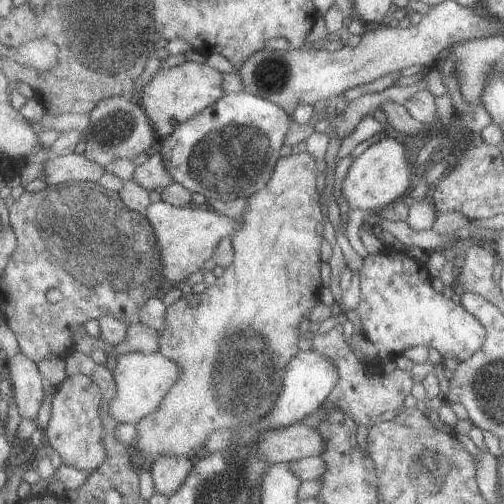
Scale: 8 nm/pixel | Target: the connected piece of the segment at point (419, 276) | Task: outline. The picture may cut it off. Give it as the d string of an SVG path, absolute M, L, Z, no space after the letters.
M389 247L380 254L369 254L364 259L360 272L361 302L356 309L361 316L361 330L379 348L380 360L387 361L403 355L412 346L424 345L436 348L444 358L453 358L461 363L484 346L487 338L486 328L475 316L472 316L463 303L457 304L446 298L432 286L428 264L410 256L407 251Z

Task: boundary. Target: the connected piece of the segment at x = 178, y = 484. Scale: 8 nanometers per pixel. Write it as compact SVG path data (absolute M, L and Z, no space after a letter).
M160 457L152 468L156 492L169 499L174 497L187 484L195 463L190 457Z

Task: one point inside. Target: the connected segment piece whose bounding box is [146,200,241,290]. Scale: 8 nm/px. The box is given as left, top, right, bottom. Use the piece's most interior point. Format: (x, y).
(188, 237)

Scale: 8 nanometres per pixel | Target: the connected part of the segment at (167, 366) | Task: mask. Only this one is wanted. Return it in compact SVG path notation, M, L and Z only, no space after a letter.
M138 351L119 357L114 372L117 393L109 408L110 414L117 418L119 423L129 422L137 425L144 417L160 408L167 394L179 381L183 367L175 360L164 356L160 351Z

